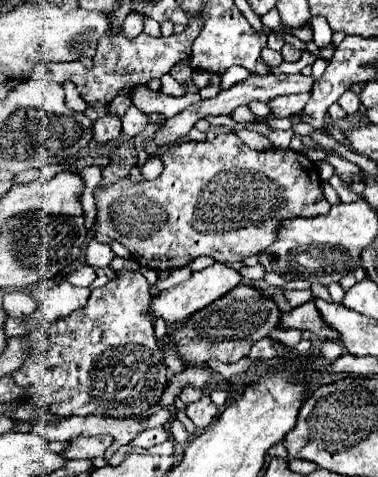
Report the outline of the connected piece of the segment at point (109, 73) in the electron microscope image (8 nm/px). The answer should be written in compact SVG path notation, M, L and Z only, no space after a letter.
M195 16L193 20L189 20L189 26L185 28L185 32L173 34L169 38L151 38L147 34L139 34L137 38L127 38L123 30L113 34L113 28L109 28L109 32L105 32L105 36L101 36L99 40L97 54L93 56L93 66L83 66L81 62L37 64L33 70L33 78L47 78L59 84L65 84L69 80L77 86L87 106L99 108L99 106L109 104L123 90L131 92L139 84L147 84L153 78L161 78L177 62L187 60L199 28L201 28L201 16Z

